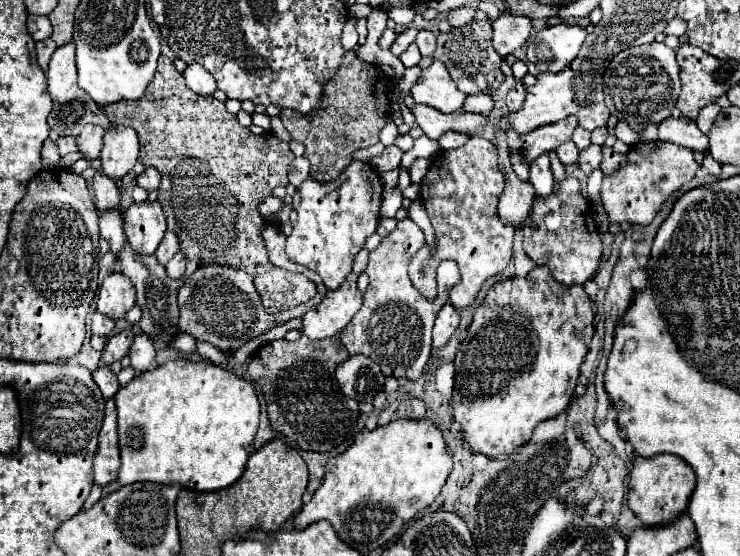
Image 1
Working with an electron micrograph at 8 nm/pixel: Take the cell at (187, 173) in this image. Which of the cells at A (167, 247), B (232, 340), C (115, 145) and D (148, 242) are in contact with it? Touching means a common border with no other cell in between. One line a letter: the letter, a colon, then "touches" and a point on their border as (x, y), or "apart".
A: touches (176, 237)
B: touches (274, 265)
C: touches (136, 135)
D: touches (164, 213)

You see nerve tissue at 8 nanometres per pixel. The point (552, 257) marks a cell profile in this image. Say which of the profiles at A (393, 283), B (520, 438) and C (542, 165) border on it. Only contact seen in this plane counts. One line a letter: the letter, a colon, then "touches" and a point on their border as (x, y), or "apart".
A: apart
B: touches (555, 279)
C: touches (549, 195)

